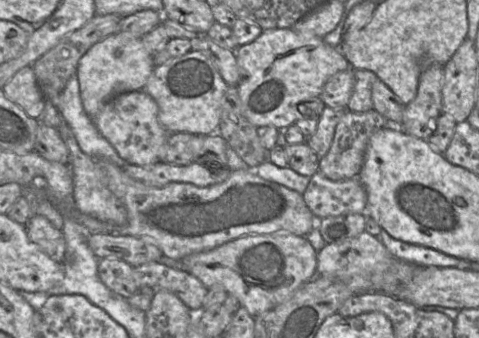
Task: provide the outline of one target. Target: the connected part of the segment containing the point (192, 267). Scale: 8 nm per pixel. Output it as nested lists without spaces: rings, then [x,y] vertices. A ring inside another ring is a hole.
[[[293,234],[245,236],[214,249],[188,255],[181,263],[180,270],[197,277],[208,289],[221,286],[229,295],[235,296],[253,318],[284,302],[302,284],[317,275],[317,252],[305,237]]]

